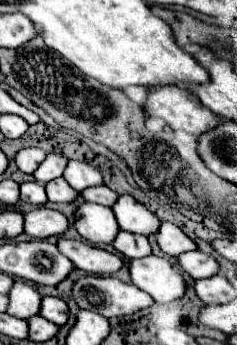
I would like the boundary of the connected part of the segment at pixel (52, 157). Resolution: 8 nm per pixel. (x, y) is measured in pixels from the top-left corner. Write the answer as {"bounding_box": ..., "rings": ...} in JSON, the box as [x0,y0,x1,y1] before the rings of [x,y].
{"bounding_box":[33,153,67,185],"rings":[[[49,153],[45,157],[45,161],[35,169],[33,177],[37,183],[45,185],[47,181],[55,179],[55,177],[61,177],[63,175],[63,167],[67,165],[67,159],[63,155],[57,155],[57,153]]]}

